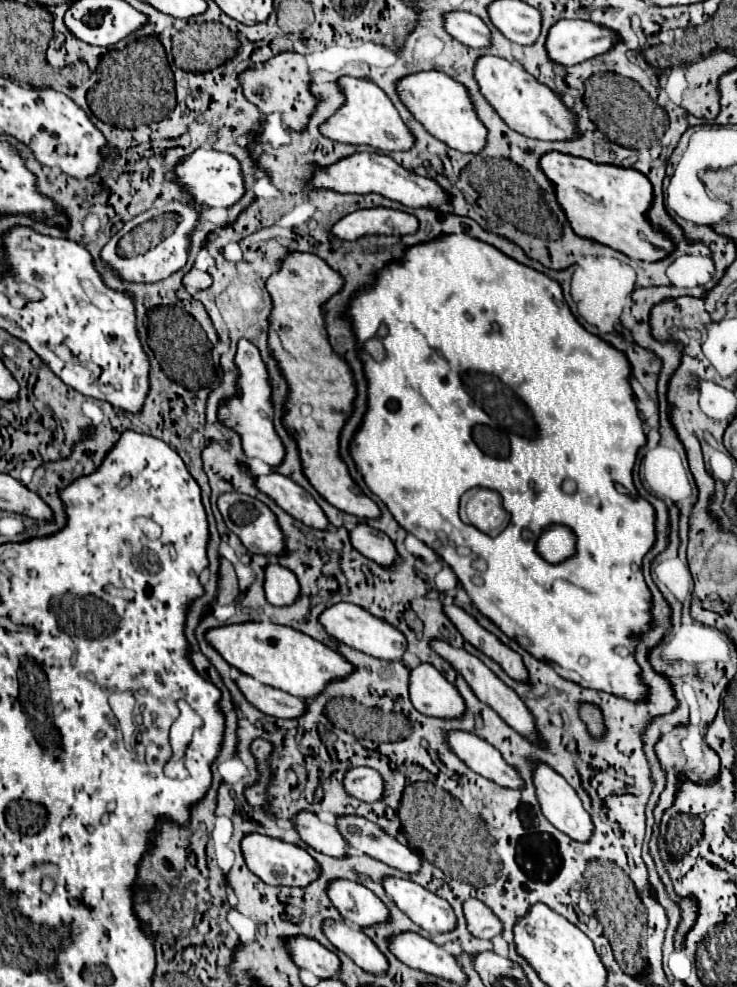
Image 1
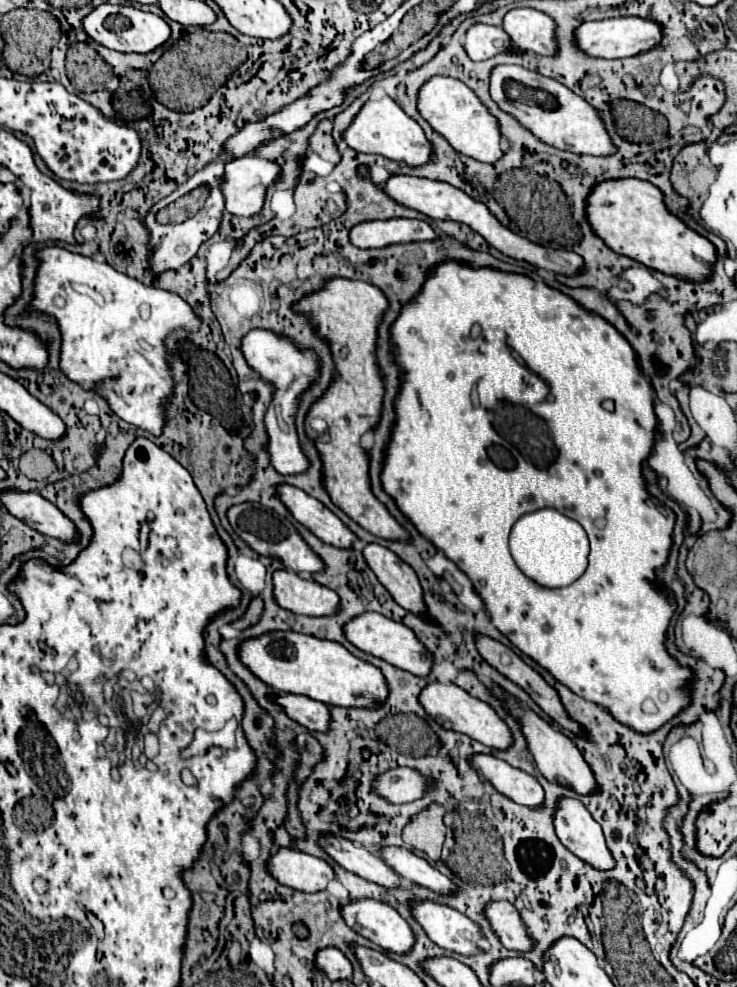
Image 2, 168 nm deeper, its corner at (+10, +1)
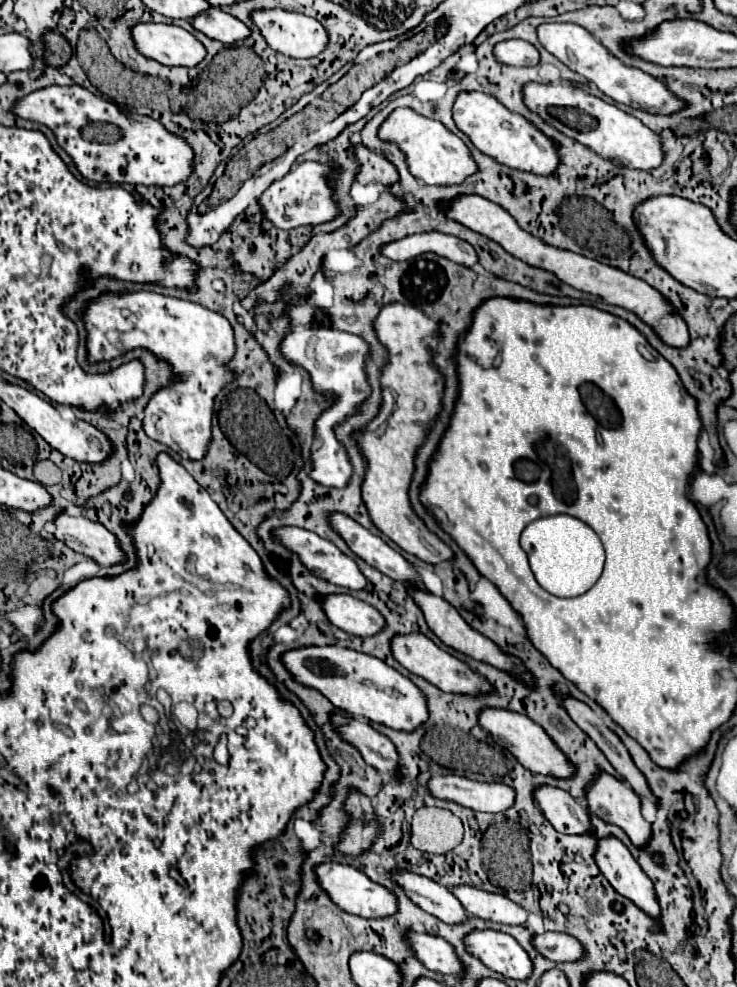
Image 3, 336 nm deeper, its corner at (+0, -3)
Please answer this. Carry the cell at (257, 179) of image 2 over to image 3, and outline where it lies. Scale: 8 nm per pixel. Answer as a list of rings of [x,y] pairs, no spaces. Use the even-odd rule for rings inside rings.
[[[301,162],[291,166],[291,170],[277,182],[273,182],[261,196],[259,206],[263,216],[273,222],[277,228],[297,228],[303,224],[321,224],[339,214],[335,202],[331,200],[331,188],[327,186],[327,174],[331,166],[329,164],[317,164],[317,162]]]

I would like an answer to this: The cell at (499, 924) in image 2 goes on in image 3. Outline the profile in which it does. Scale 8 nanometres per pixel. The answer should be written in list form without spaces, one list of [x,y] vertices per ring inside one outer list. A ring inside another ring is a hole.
[[[543,932],[543,934],[533,934],[531,938],[533,948],[543,954],[547,960],[553,962],[573,962],[581,958],[581,944],[577,938],[561,932]]]

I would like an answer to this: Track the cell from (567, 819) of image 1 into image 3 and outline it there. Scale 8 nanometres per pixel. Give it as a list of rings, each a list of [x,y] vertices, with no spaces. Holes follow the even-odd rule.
[[[599,838],[593,852],[593,860],[599,866],[601,874],[619,894],[635,902],[649,916],[659,914],[659,904],[651,880],[645,876],[645,872],[639,868],[639,864],[619,838]]]

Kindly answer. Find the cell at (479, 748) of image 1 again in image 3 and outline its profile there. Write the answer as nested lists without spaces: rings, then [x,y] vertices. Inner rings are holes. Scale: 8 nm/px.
[[[543,784],[533,790],[533,800],[539,804],[543,816],[557,832],[565,832],[565,834],[591,832],[585,806],[581,806],[565,790]],[[549,798],[551,798],[551,806],[549,806]]]

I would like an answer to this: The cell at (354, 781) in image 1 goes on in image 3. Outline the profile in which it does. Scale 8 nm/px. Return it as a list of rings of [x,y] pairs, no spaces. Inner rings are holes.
[[[433,774],[427,790],[433,798],[449,800],[475,812],[505,812],[515,800],[513,790],[505,784],[475,782],[457,774]]]

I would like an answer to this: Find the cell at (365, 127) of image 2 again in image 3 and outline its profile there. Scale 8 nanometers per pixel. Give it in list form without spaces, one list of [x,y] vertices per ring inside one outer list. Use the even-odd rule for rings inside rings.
[[[395,108],[379,126],[377,136],[383,142],[397,144],[405,156],[409,172],[425,184],[461,184],[477,170],[477,164],[469,158],[467,146],[455,134],[451,134],[441,122],[429,120],[411,108]]]

